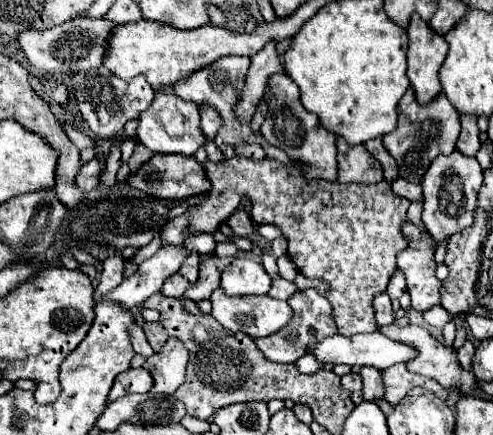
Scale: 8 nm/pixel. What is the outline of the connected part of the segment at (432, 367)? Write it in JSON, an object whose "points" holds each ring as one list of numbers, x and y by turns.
{"points":[[389,325,389,327,379,327,377,331,383,331,383,335,389,337,389,339,393,339,393,341,409,343,417,351,417,359,413,359,413,361,407,363,407,369,411,373,431,377,431,379,439,381,443,387,453,387,459,395,471,395,471,391,477,387,475,377,459,365,457,351,453,347,445,347,443,343,439,343,435,337,431,337,431,333,425,327,417,327,417,325,407,325,407,327]]}

